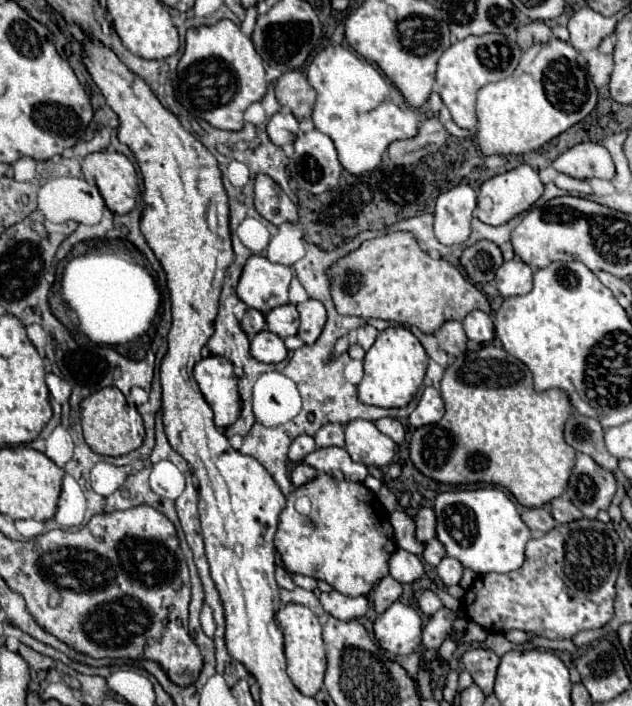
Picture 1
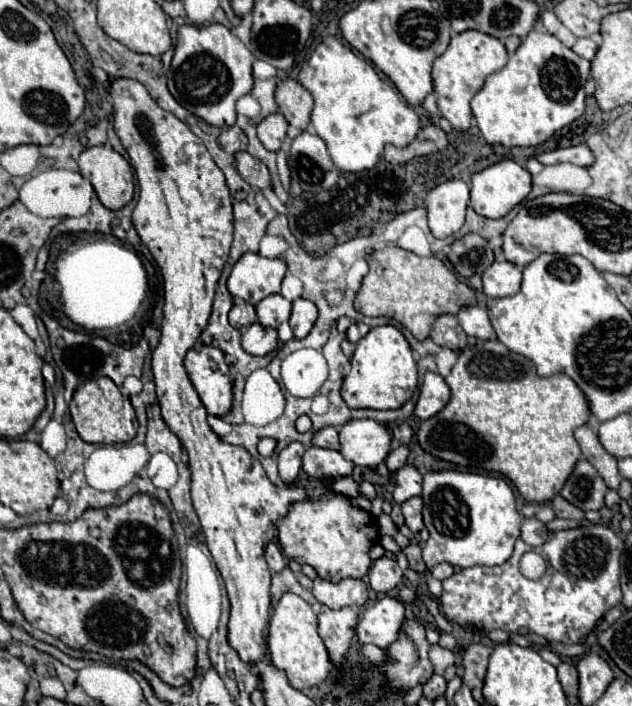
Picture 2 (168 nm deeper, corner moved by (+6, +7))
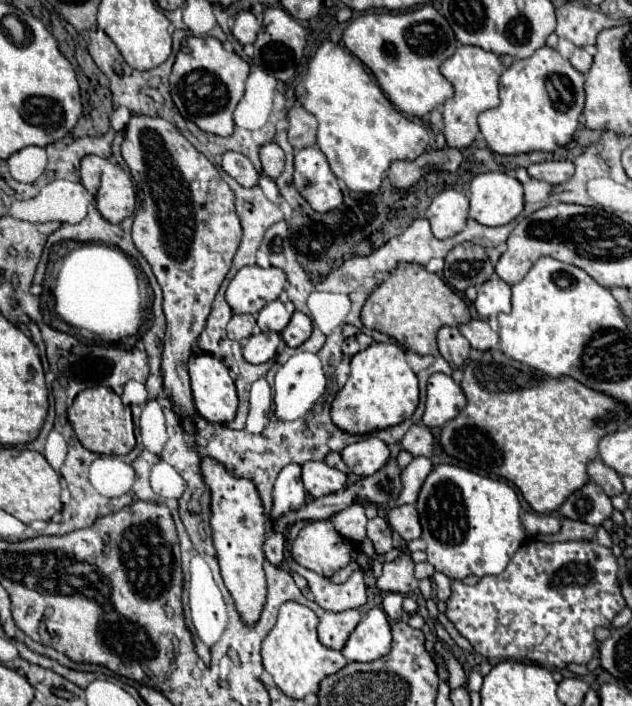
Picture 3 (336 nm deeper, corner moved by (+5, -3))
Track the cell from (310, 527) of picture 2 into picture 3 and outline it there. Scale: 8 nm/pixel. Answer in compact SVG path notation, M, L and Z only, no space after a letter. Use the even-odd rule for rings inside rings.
M313 521L307 523L295 537L291 557L295 563L331 577L351 563L351 551L355 547L359 545L335 533L331 521Z

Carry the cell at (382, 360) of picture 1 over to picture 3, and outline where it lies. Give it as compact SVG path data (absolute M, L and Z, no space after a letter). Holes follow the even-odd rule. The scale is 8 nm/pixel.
M373 343L353 355L349 379L331 403L331 421L349 435L369 435L409 419L417 403L417 377L405 361L405 351L395 343Z

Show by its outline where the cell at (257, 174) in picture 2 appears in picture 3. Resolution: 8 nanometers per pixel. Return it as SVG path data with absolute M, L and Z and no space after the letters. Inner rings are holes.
M225 151L221 159L223 159L221 161L223 171L229 173L237 183L241 183L243 187L257 185L257 171L245 155L241 155L237 151Z

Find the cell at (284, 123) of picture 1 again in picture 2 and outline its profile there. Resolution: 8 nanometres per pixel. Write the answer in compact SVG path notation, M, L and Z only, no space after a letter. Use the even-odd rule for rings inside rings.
M272 113L258 123L258 137L266 149L278 151L286 139L288 121L282 113Z

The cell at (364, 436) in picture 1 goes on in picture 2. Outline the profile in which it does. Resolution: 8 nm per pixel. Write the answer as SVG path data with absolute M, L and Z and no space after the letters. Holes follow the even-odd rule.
M352 419L340 429L342 455L360 467L376 467L390 451L390 433L374 419Z

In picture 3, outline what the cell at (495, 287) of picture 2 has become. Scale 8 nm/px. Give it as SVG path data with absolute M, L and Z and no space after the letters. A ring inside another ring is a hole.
M491 277L477 289L475 309L483 319L495 317L499 313L509 313L511 311L511 287L503 279Z

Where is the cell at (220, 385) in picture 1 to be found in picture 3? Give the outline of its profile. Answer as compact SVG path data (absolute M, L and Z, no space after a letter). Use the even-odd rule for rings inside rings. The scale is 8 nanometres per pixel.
M193 353L189 357L189 377L191 377L191 391L193 391L193 403L197 413L211 423L233 421L239 401L237 401L235 381L231 379L229 369L209 353Z

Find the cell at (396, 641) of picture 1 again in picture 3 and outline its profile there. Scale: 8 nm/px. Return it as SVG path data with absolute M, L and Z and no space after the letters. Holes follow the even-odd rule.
M373 607L345 641L341 653L347 661L375 661L389 653L391 629L383 609Z

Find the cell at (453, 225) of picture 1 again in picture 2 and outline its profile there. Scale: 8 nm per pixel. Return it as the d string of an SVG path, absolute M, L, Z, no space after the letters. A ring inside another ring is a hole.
M450 179L434 187L426 197L428 225L434 237L444 239L460 231L468 207L468 185Z

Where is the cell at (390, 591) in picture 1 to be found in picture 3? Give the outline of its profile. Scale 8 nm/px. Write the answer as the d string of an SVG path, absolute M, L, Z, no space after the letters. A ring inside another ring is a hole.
M393 533L393 537L395 537L393 545L401 551L401 555L397 559L393 559L393 561L383 563L383 573L377 579L377 587L381 591L395 591L395 593L407 595L411 591L419 589L419 581L413 575L415 563L413 563L413 559L409 555L407 543L397 533Z

